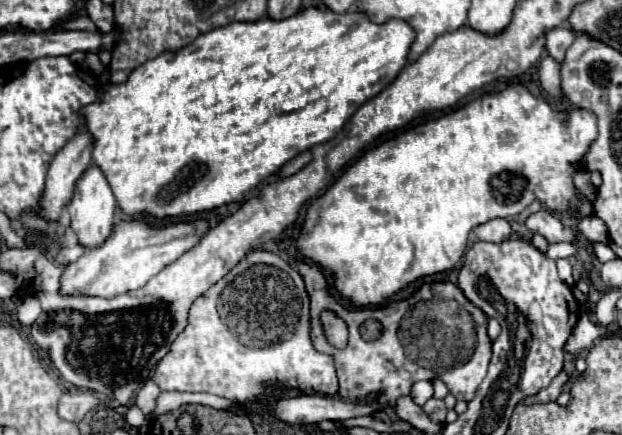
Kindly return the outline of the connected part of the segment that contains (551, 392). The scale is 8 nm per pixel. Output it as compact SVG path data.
M561 372L547 388L543 388L537 396L529 396L529 398L525 398L523 402L525 404L535 404L537 400L541 400L541 402L551 402L551 400L557 400L557 396L561 394L561 390L563 390L563 386L565 386L565 382L567 382L567 374L565 372Z

